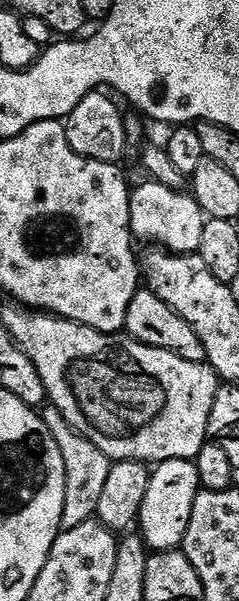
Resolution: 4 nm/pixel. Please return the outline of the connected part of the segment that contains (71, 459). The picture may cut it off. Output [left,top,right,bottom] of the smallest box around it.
[42,407,113,530]

